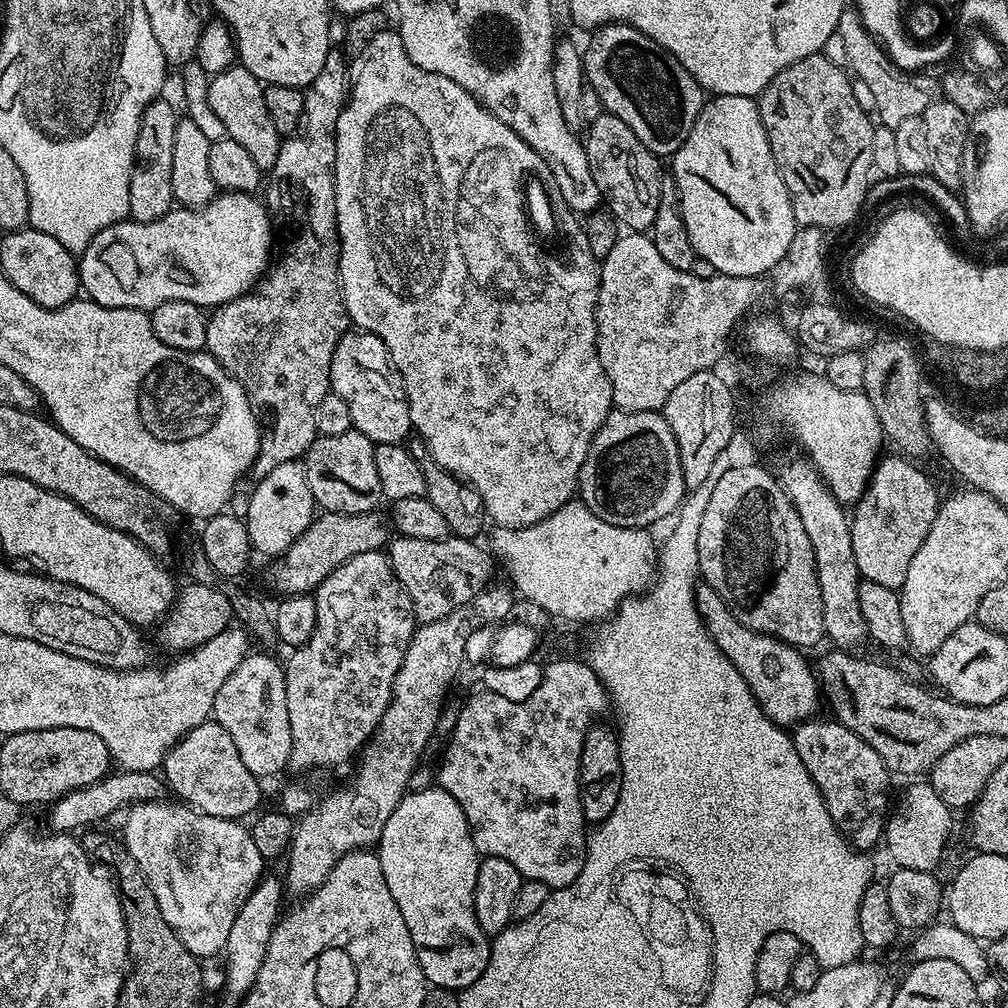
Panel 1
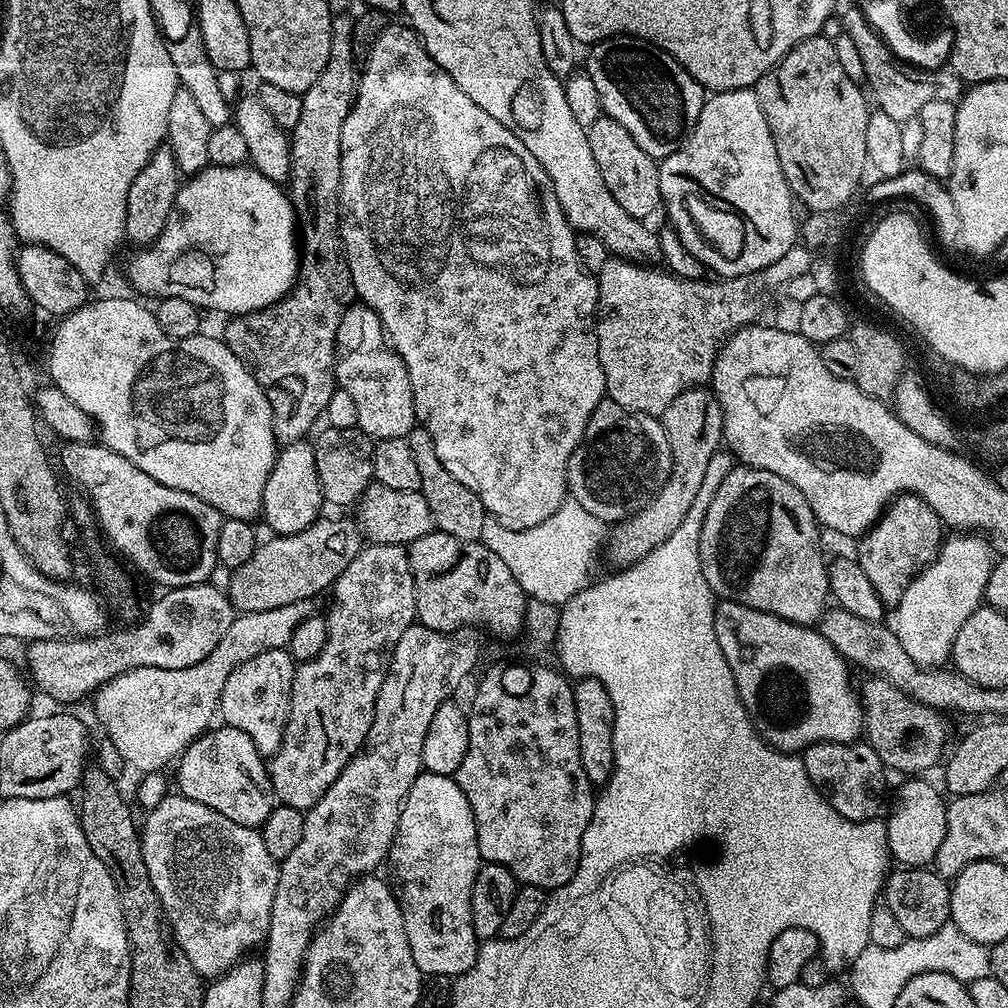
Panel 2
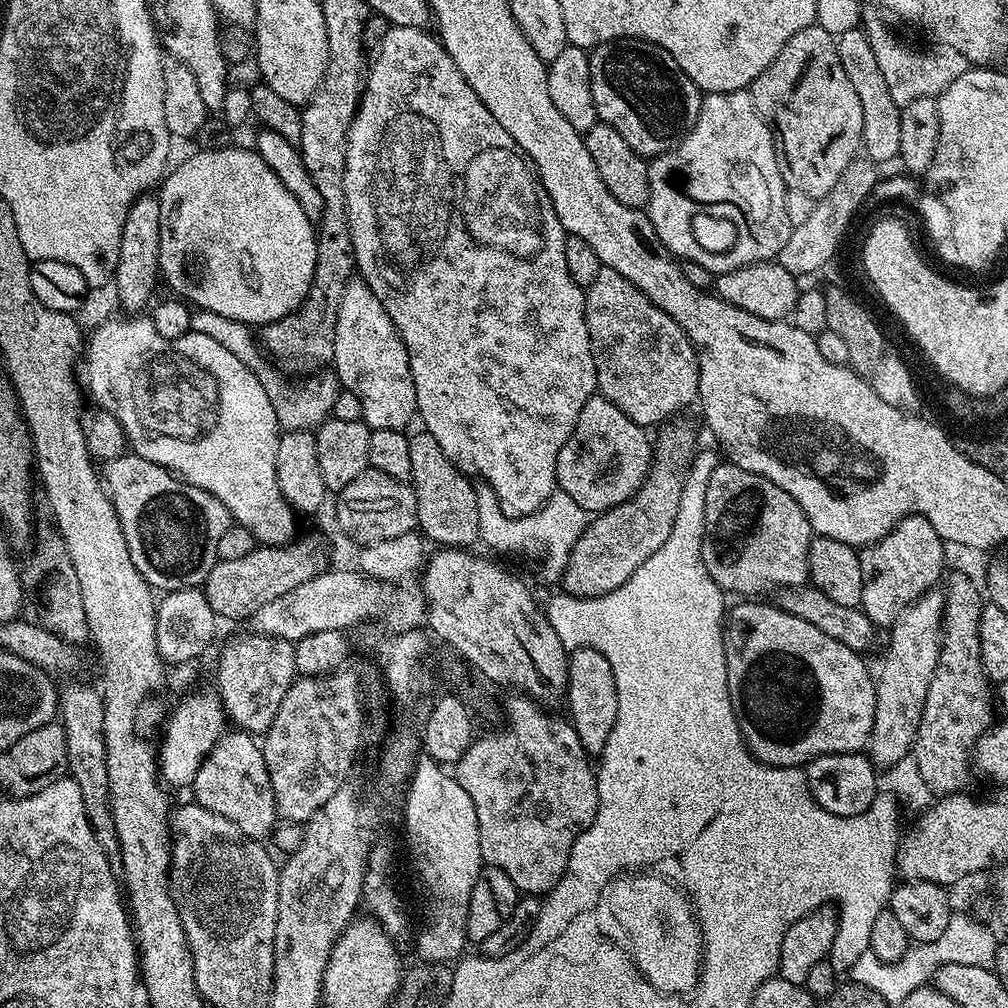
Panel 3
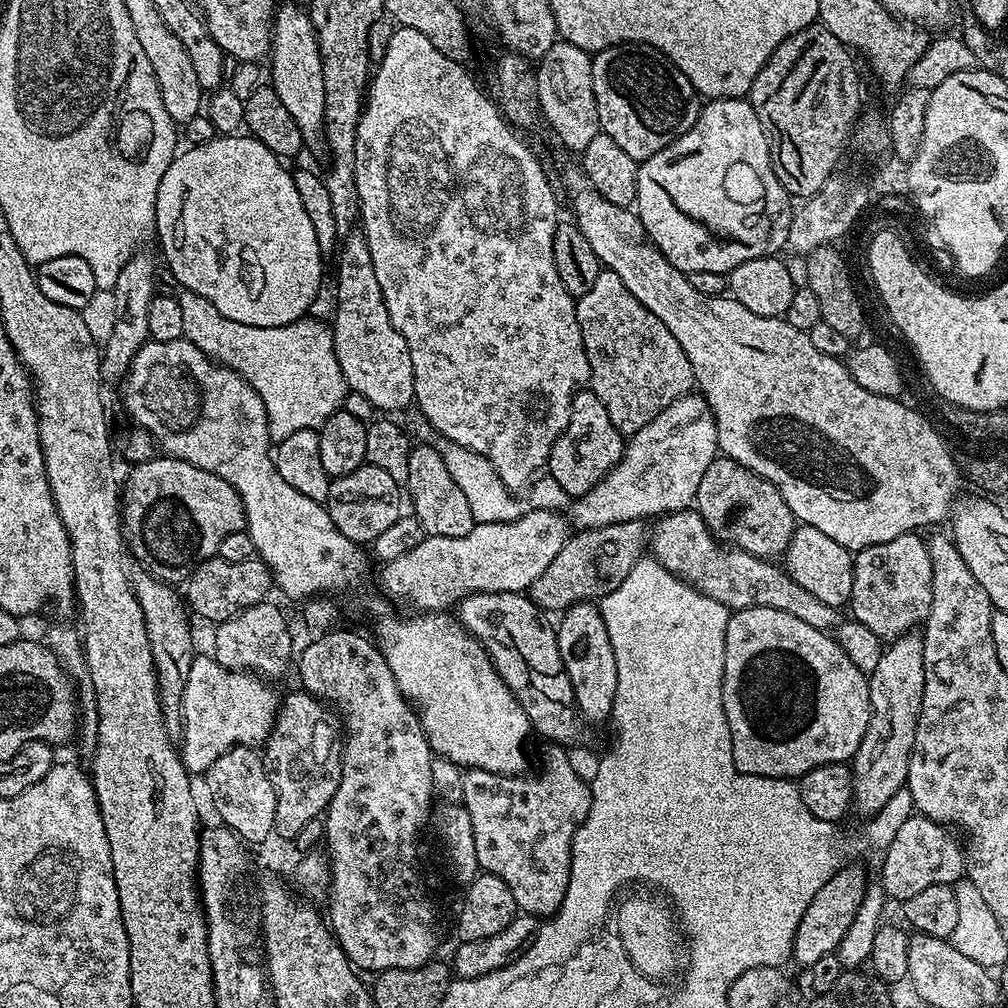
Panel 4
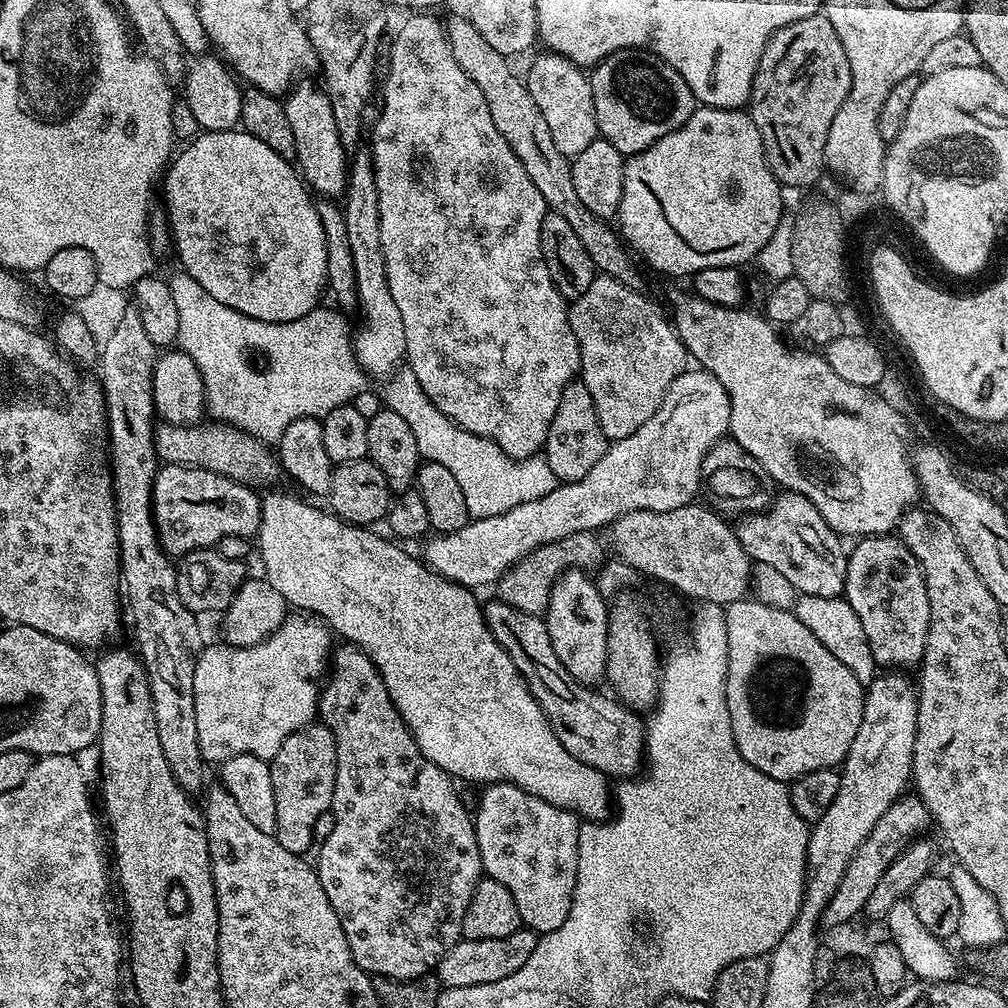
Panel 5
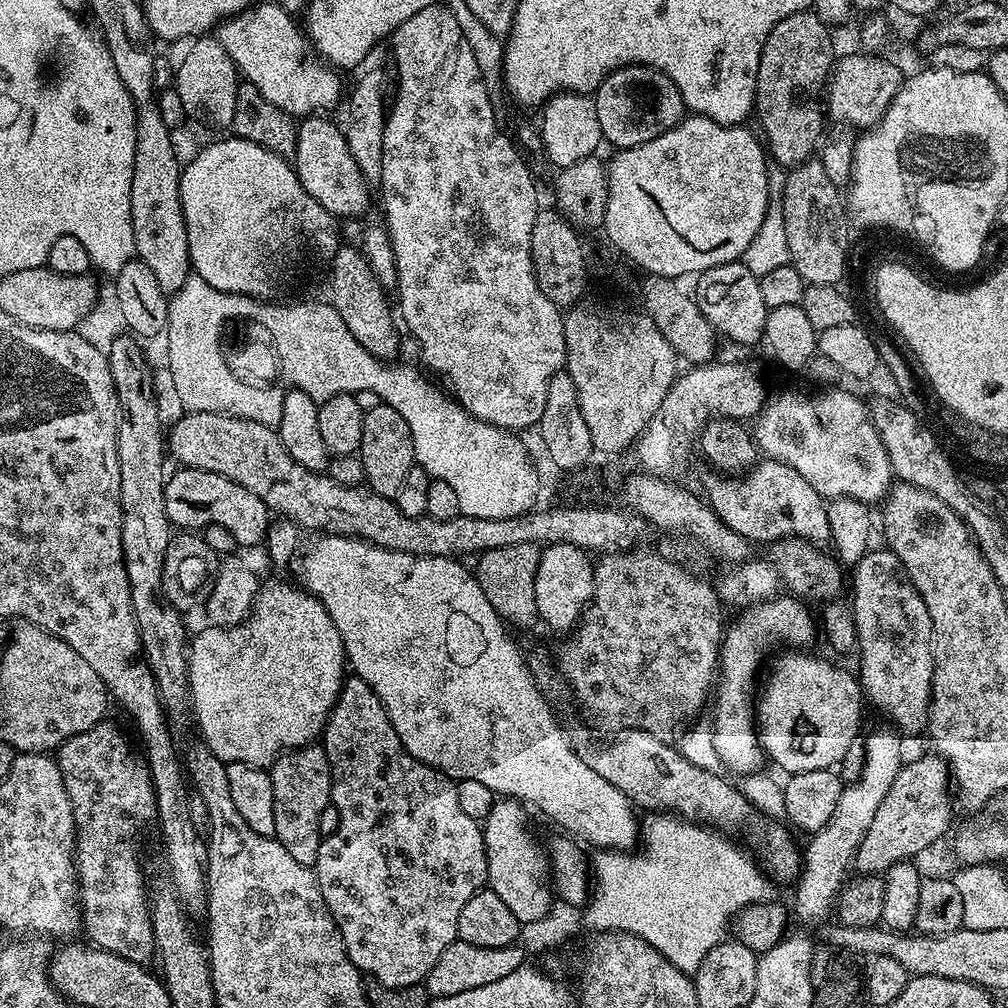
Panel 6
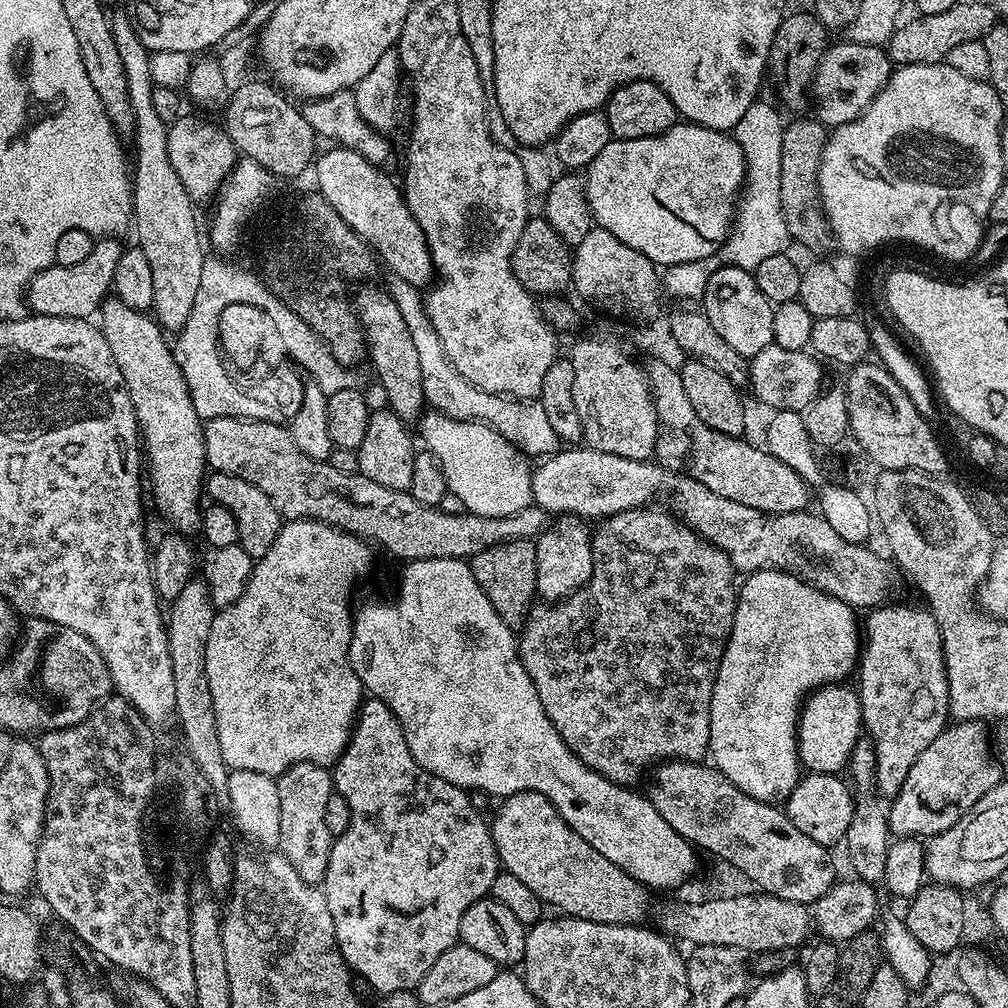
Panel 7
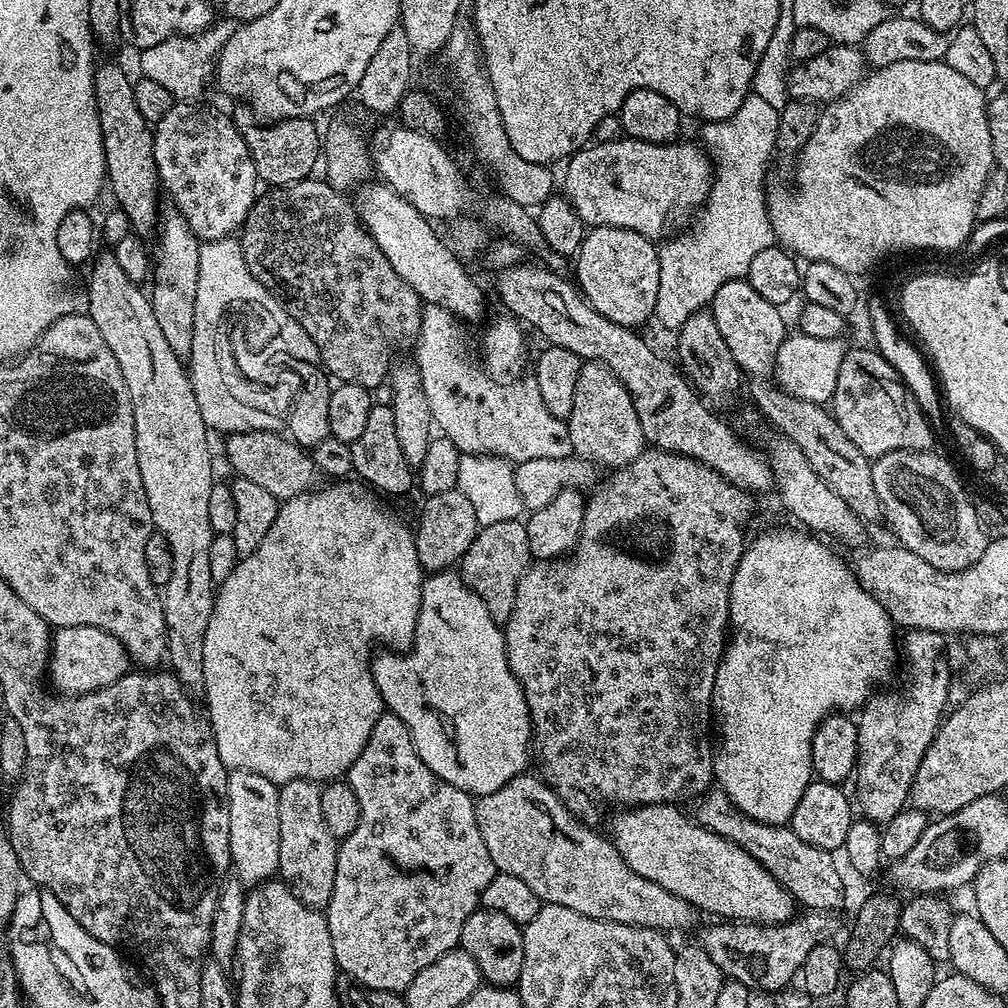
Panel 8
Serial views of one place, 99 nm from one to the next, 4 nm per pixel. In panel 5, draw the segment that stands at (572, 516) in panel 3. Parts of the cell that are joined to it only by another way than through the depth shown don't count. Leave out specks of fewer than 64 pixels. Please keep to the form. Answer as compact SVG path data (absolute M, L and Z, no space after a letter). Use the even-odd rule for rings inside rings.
M401 367L392 373L385 384L388 384L382 388L385 405L394 410L394 414L399 414L410 430L414 430L421 457L427 462L438 462L438 466L446 466L446 470L450 470L462 494L466 494L469 517L481 520L494 514L506 514L506 510L514 510L514 506L522 506L522 502L534 502L534 498L542 498L558 486L554 470L550 470L543 455L512 460L494 442L478 434L470 434L470 430L462 430L453 420L446 418L446 414L442 414L442 410L430 402L411 368Z

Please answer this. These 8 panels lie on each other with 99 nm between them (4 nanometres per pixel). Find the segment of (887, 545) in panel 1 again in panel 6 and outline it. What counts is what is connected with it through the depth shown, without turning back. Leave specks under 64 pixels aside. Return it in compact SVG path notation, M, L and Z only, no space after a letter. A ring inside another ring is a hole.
M887 547L869 550L850 572L850 609L860 652L858 679L867 703L888 716L893 729L923 733L932 709L934 654L930 654L930 610L910 582L898 554Z

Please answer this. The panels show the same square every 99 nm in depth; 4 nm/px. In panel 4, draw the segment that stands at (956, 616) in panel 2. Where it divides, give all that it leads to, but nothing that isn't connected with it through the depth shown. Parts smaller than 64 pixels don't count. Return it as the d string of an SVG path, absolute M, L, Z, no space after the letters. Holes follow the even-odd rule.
M909 634L899 636L885 647L878 666L874 667L868 676L868 689L870 690L870 726L866 726L866 734L858 746L856 755L850 761L852 777L854 778L854 794L852 795L852 808L860 811L864 818L871 818L875 812L882 810L898 789L905 787L910 766L910 754L914 746L914 734L920 717L922 706L922 690L924 689L924 642L919 635Z

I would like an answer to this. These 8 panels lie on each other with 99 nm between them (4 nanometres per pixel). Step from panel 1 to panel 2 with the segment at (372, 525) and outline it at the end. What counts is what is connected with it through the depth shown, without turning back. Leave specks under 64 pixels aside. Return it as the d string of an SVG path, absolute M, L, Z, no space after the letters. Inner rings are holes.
M321 518L298 534L268 539L272 540L257 543L244 565L231 569L226 591L237 613L275 610L277 606L290 606L290 602L312 600L319 592L327 593L362 547L360 525L352 518Z

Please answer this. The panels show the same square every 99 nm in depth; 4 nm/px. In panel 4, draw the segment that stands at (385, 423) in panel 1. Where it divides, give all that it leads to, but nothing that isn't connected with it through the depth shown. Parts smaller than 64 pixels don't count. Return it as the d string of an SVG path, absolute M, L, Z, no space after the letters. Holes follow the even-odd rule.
M353 230L343 237L336 258L336 317L330 320L330 327L338 366L342 366L342 374L349 389L369 399L376 407L377 413L396 414L392 412L400 412L407 404L413 403L414 366L410 362L410 350L406 346L406 338L402 338L394 322L390 322L390 314L382 298L382 286L378 286L378 278L374 274L374 262L370 258L370 246L366 246L363 231Z

